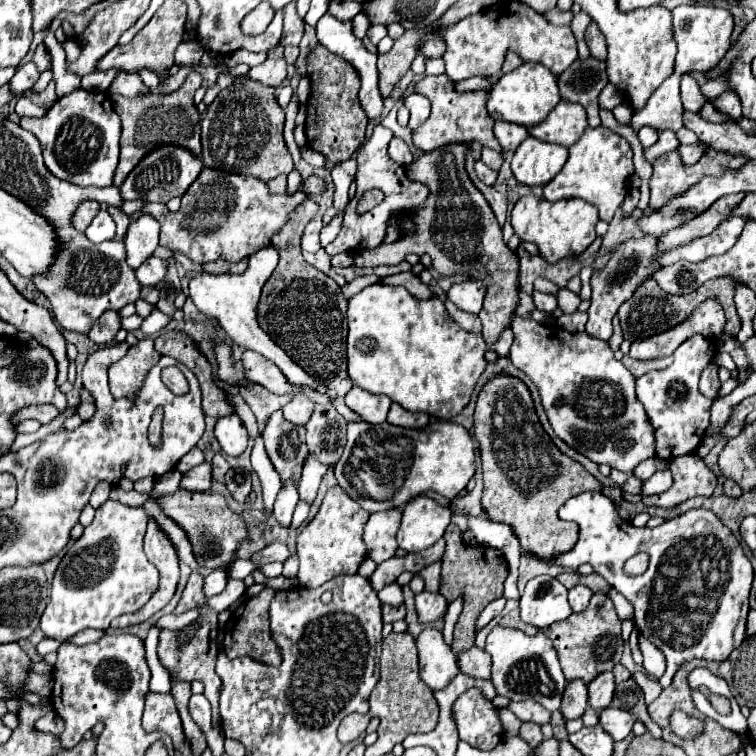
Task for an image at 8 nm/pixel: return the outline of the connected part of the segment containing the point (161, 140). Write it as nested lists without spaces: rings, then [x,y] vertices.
[[[191,70],[183,86],[171,94],[147,94],[131,98],[131,114],[119,114],[123,122],[123,134],[121,134],[121,154],[119,154],[119,166],[115,172],[113,184],[119,188],[123,180],[129,176],[131,168],[139,164],[151,148],[159,148],[159,144],[171,144],[171,146],[183,146],[191,154],[199,156],[201,152],[201,114],[197,106],[193,104],[193,94],[201,86],[203,76],[197,70]]]

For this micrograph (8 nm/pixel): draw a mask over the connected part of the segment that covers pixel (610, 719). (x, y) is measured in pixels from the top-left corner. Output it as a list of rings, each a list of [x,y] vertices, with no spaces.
[[[609,706],[599,712],[599,724],[603,726],[603,730],[607,734],[613,736],[615,742],[619,742],[631,734],[635,720],[627,710],[617,710],[617,708]]]

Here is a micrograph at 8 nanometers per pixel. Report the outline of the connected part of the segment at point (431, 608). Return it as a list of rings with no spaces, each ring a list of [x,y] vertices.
[[[423,590],[421,594],[415,596],[415,608],[419,614],[421,622],[433,622],[445,616],[447,610],[447,600],[441,594],[431,594]]]

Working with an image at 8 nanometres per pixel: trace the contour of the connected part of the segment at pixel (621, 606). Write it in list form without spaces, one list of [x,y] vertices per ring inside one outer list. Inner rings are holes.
[[[615,588],[609,590],[609,598],[613,600],[615,610],[617,610],[617,616],[619,616],[621,620],[633,620],[633,608],[631,608],[631,604],[629,604]]]

